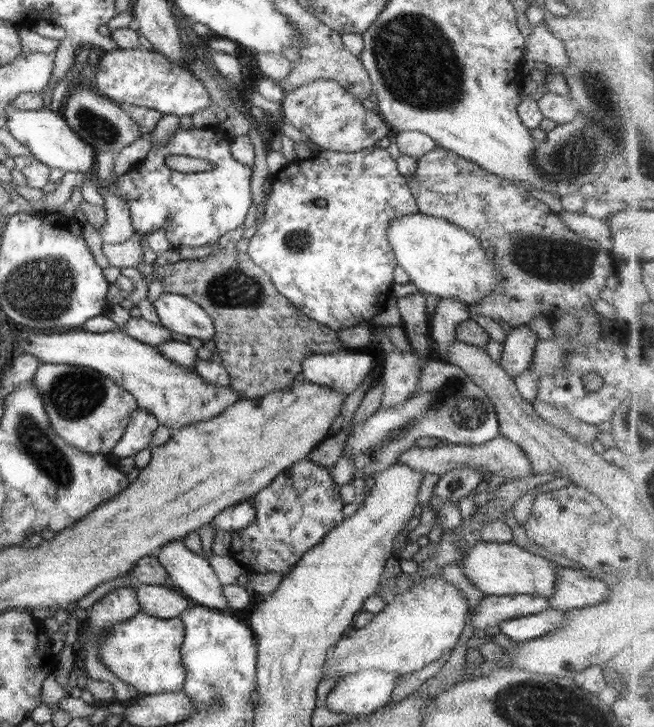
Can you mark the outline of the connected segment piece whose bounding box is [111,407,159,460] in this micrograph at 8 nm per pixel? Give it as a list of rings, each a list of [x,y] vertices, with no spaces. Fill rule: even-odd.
[[[138,407],[130,416],[130,420],[122,438],[111,450],[119,460],[134,457],[140,450],[144,450],[152,442],[154,431],[159,422],[152,414]]]

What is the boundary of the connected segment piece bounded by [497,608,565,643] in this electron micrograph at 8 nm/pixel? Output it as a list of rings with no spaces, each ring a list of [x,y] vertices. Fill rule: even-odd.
[[[549,608],[538,614],[513,618],[498,623],[502,634],[514,641],[524,642],[548,634],[565,619],[565,611]]]

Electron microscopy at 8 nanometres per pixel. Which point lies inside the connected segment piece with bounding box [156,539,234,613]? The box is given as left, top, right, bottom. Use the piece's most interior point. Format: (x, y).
(191, 573)

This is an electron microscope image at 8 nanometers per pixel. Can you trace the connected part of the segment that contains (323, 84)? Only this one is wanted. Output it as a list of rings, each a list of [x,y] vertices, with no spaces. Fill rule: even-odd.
[[[315,80],[285,93],[282,118],[319,146],[319,149],[354,152],[372,148],[390,130],[376,110],[367,109],[335,80]]]

